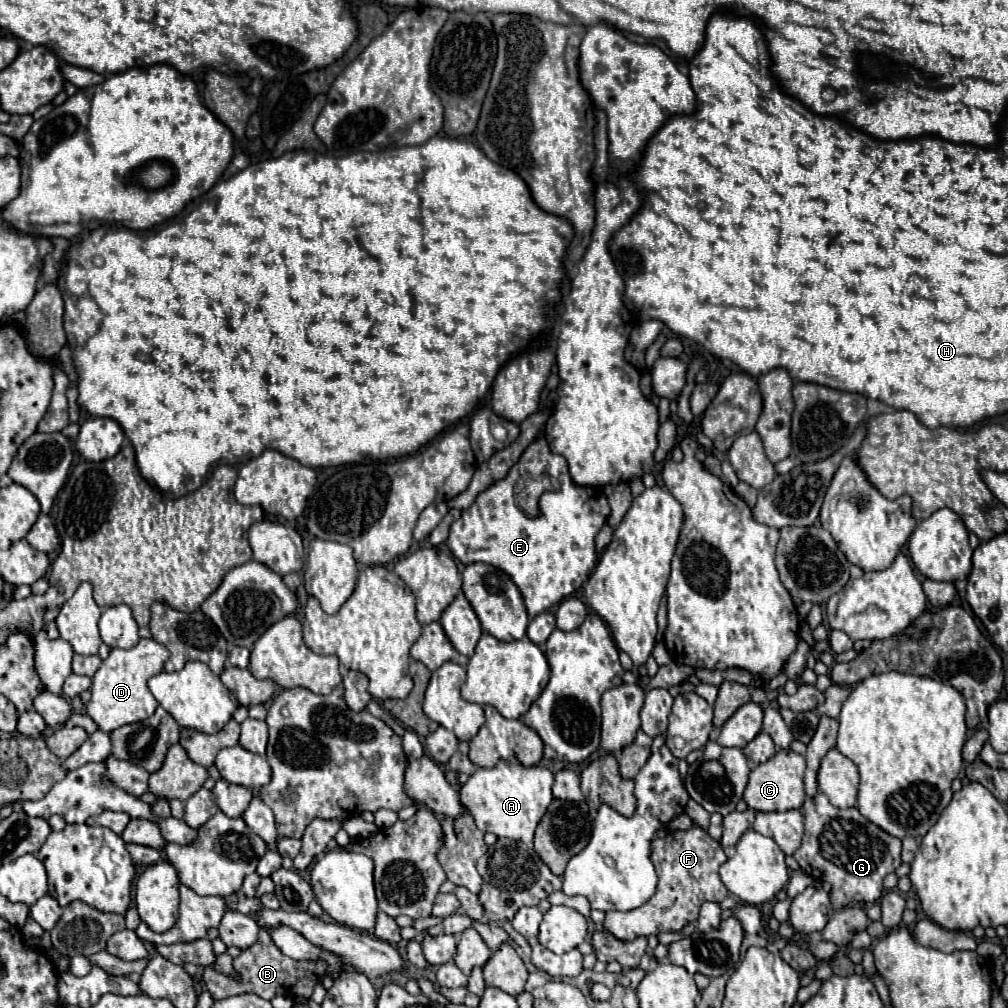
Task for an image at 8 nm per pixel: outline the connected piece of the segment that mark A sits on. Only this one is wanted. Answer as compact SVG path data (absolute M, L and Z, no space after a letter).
M499 762L493 768L477 768L475 774L469 776L469 780L461 786L461 804L465 806L465 810L475 818L475 824L479 830L483 832L493 832L499 838L509 838L509 840L521 840L521 842L533 842L533 834L537 824L541 822L543 814L547 812L549 804L553 802L553 788L555 776L551 770L547 770L545 766L519 766L519 764L507 764L507 762Z

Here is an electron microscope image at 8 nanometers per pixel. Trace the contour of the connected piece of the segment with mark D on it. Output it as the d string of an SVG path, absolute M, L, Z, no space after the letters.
M141 638L133 648L121 650L113 648L109 658L103 660L101 668L93 676L93 696L87 704L87 714L99 724L99 730L111 732L119 726L141 722L143 718L149 718L155 708L157 700L147 688L147 680L159 672L163 672L163 664L169 658L169 650L155 642L153 638Z

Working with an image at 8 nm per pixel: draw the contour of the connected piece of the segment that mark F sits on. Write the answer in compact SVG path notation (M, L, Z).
M693 826L687 832L669 832L665 838L651 842L651 862L659 876L657 890L643 906L629 912L607 912L603 928L615 938L627 942L639 936L663 934L681 930L687 922L695 922L703 902L721 902L729 896L729 890L719 878L719 868L727 860L721 844L713 840L705 830Z

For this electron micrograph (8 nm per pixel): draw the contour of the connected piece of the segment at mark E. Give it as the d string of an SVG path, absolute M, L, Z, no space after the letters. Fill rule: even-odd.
M539 436L523 452L523 456L513 466L513 470L507 474L507 478L495 482L483 494L479 494L479 498L461 514L461 518L451 524L447 546L453 552L453 556L459 558L463 564L487 562L487 564L497 566L499 570L507 572L513 578L513 582L517 584L517 588L521 590L521 594L523 594L527 614L537 616L537 614L545 612L547 608L559 604L563 598L567 598L569 594L573 594L575 590L579 590L587 582L589 574L593 572L593 568L597 564L595 536L601 530L601 526L607 522L607 518L609 518L609 504L607 504L607 498L605 498L603 490L593 488L593 486L573 484L571 478L569 478L569 472L567 472L565 458L557 456L557 454L551 454L551 450L547 446L547 440L543 436ZM527 474L531 474L531 476L549 474L549 476L557 478L559 484L561 484L555 492L545 492L541 496L539 516L535 516L535 518L527 516L515 504L515 478L523 478Z

